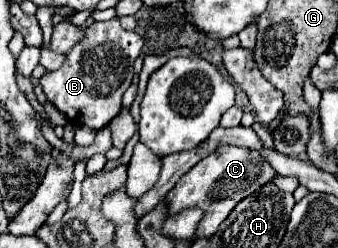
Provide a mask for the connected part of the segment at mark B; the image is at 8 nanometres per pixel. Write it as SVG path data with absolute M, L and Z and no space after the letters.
M116 18L110 22L94 22L86 28L86 38L66 56L64 66L40 78L46 98L54 102L74 126L88 126L92 130L108 126L108 122L120 112L122 94L132 84L134 60L142 46L144 40L134 30L124 30Z

